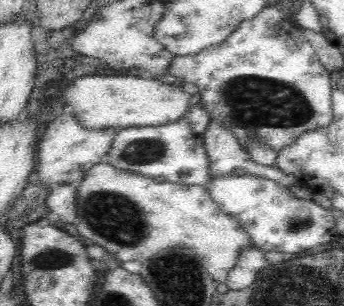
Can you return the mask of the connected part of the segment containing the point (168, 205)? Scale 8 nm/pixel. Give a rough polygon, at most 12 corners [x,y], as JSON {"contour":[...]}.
{"contour":[[105,161],[74,223],[120,262],[186,247],[227,282],[247,232],[206,185]]}

